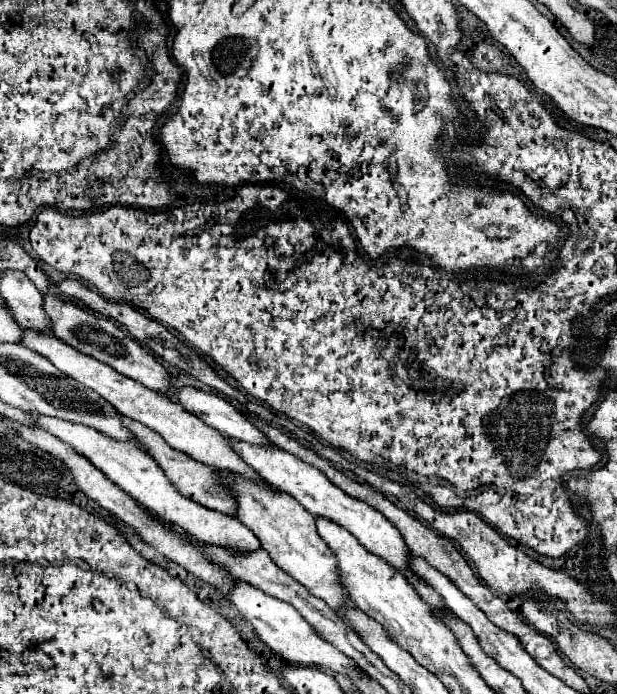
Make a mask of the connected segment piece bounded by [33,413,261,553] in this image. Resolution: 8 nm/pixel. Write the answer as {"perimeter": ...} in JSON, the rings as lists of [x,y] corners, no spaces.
{"perimeter":[[[33,413],[33,417],[41,425],[41,429],[45,429],[51,435],[59,437],[61,441],[73,445],[77,453],[81,453],[93,465],[97,465],[97,469],[101,469],[125,493],[129,493],[133,499],[137,499],[141,505],[145,505],[149,511],[153,511],[163,521],[169,521],[169,523],[181,527],[187,535],[195,537],[197,541],[207,543],[207,545],[217,545],[217,547],[229,549],[233,553],[251,553],[261,547],[257,537],[237,517],[229,517],[229,515],[223,515],[221,511],[207,509],[207,507],[195,503],[193,499],[181,495],[177,491],[177,487],[167,479],[163,469],[155,463],[155,459],[149,453],[145,453],[143,449],[137,449],[137,445],[109,441],[109,437],[105,437],[103,433],[95,433],[95,429],[89,429],[85,425],[67,423],[67,421],[55,419],[55,417],[41,417],[37,413]]]}

